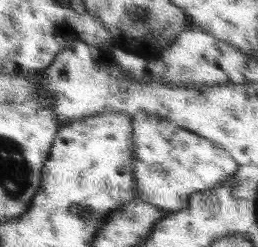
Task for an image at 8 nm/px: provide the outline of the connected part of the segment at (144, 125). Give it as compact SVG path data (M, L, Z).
M158 115L130 118L134 138L134 196L146 203L164 210L178 211L188 207L190 195L214 189L238 171L239 163L223 147L209 139L182 129Z

